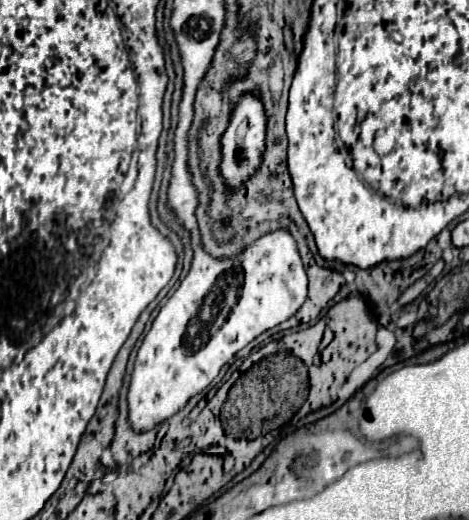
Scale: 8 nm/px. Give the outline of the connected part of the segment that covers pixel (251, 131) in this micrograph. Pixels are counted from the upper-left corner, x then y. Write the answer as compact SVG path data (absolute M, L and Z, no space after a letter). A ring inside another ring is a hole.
M245 95L241 99L241 103L233 111L231 123L221 139L221 147L223 147L221 173L225 175L225 179L231 187L239 187L261 165L261 155L265 149L265 111L257 97Z

